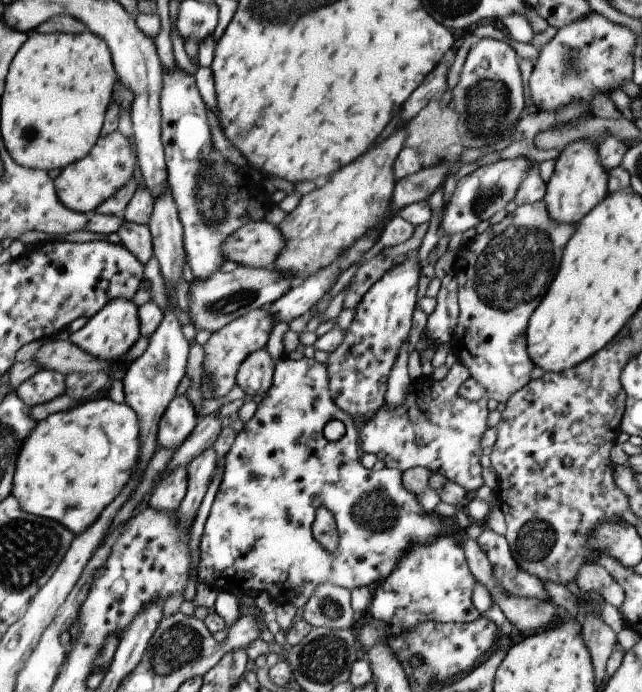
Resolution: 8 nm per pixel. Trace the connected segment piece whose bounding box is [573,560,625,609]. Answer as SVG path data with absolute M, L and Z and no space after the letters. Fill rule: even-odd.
M589 560L579 566L573 585L579 587L582 592L599 592L605 603L615 609L619 609L623 600L625 600L620 584L617 584L607 573L607 570L602 568L595 560Z

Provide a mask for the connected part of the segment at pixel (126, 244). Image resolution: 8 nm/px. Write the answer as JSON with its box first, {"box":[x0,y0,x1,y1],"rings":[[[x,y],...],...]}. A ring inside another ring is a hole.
{"box":[116,219,152,265],"rings":[[[123,219],[116,234],[119,237],[120,245],[127,252],[131,252],[142,265],[147,264],[147,260],[152,256],[152,241],[146,226],[133,224]]]}

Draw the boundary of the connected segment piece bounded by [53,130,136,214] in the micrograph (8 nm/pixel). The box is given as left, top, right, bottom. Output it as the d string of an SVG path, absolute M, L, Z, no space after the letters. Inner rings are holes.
M117 130L107 136L99 136L83 158L65 166L53 180L57 199L68 210L82 214L94 212L97 206L113 196L133 176L136 157L133 152L135 150L128 142L128 138Z

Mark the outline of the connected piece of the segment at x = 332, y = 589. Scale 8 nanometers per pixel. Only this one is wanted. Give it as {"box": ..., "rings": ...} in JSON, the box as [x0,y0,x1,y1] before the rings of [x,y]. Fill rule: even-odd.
{"box":[301,582,357,629],"rings":[[[331,582],[317,584],[302,608],[301,618],[311,627],[351,629],[357,617],[350,608],[350,591]]]}

